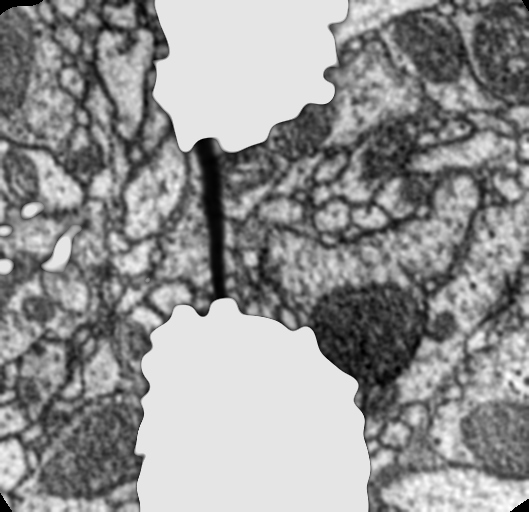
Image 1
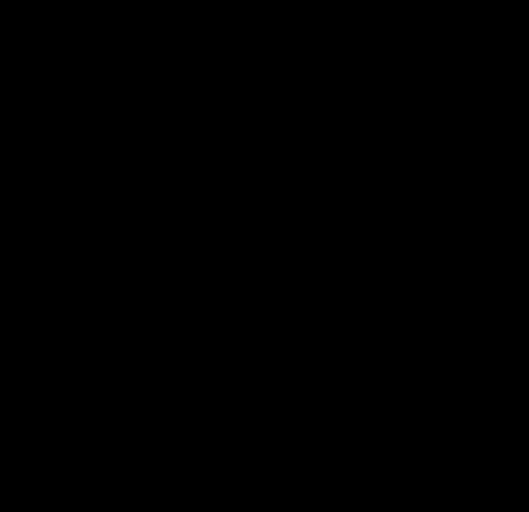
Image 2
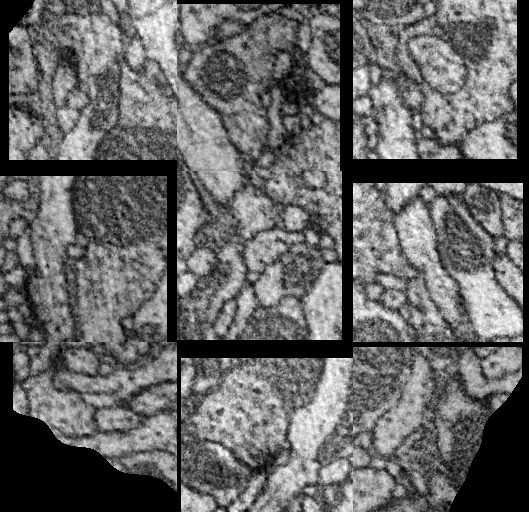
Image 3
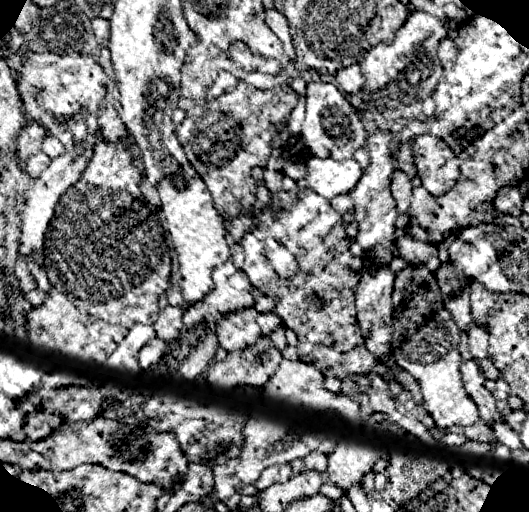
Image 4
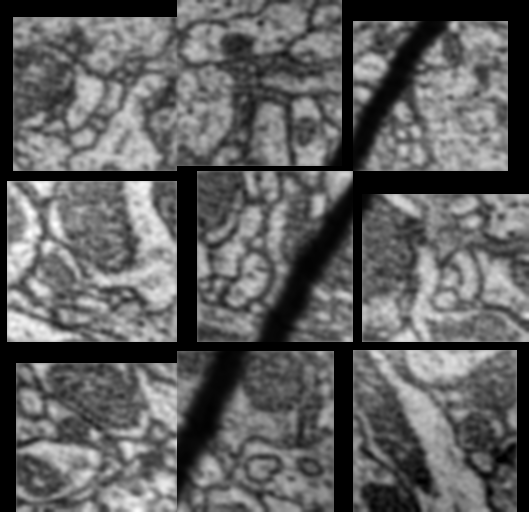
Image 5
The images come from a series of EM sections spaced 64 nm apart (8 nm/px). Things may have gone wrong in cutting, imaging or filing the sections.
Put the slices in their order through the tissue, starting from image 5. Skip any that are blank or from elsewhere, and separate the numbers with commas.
5, 4, 3, 1

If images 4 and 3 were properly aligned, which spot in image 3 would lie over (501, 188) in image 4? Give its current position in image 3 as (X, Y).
(512, 84)

